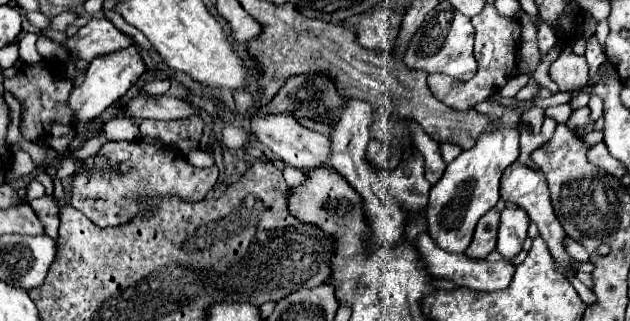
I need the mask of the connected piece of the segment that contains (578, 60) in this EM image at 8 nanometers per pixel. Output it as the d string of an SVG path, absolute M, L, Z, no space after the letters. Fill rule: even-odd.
M564 47L560 57L550 65L550 77L560 91L578 91L588 83L588 65L584 55L574 55L570 47Z

